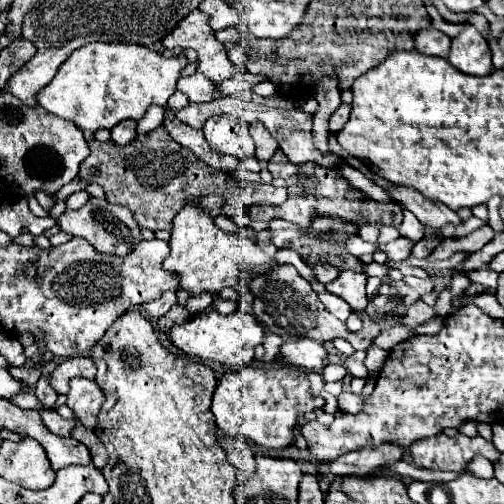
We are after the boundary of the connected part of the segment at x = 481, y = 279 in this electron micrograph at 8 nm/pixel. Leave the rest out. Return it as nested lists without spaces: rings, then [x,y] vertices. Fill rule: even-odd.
[[[478,270],[478,272],[470,272],[468,276],[472,282],[478,282],[482,286],[486,286],[488,290],[494,292],[496,288],[496,280],[498,280],[498,274],[494,270]]]

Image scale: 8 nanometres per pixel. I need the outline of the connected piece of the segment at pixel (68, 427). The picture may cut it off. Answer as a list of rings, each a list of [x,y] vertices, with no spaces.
[[[40,412],[40,418],[42,418],[42,422],[44,422],[44,426],[50,430],[50,432],[54,432],[56,436],[60,436],[60,438],[70,438],[70,432],[74,430],[74,426],[76,426],[76,420],[66,420],[66,418],[62,418],[62,416],[58,416],[56,412]]]

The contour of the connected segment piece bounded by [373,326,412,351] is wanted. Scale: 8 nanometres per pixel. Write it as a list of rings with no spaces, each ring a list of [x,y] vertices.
[[[394,326],[388,331],[381,332],[373,343],[386,351],[390,351],[398,342],[402,342],[402,340],[406,340],[410,336],[412,336],[412,330],[408,330],[404,326]]]

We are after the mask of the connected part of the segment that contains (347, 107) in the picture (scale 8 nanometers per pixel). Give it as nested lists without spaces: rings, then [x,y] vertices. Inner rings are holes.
[[[340,104],[340,108],[330,116],[330,130],[340,130],[348,122],[350,110],[352,110],[352,104]]]

